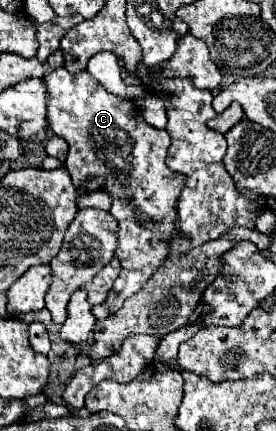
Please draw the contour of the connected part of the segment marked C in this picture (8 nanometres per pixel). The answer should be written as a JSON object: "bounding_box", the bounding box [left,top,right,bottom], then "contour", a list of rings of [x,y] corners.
{"bounding_box":[44,68,186,316],"contour":[[[58,68],[50,74],[46,74],[44,82],[46,82],[48,94],[50,94],[48,124],[50,124],[52,132],[56,136],[64,138],[70,146],[64,166],[70,172],[74,186],[80,190],[82,182],[102,178],[104,184],[100,190],[112,198],[112,208],[108,212],[118,220],[118,228],[120,228],[116,256],[120,258],[122,272],[120,272],[118,280],[114,282],[114,288],[110,290],[104,304],[108,306],[110,316],[114,316],[122,308],[124,300],[134,296],[136,292],[140,292],[144,288],[144,282],[164,264],[164,260],[170,252],[170,244],[176,238],[174,234],[178,234],[178,226],[176,226],[178,204],[176,202],[180,198],[182,188],[186,186],[186,176],[180,172],[172,172],[166,166],[164,160],[166,160],[166,152],[170,146],[170,136],[166,130],[158,130],[154,126],[150,126],[144,120],[136,102],[106,92],[106,88],[102,88],[102,84],[98,84],[94,80],[94,76],[90,76],[86,70],[72,74],[66,68]]]}

